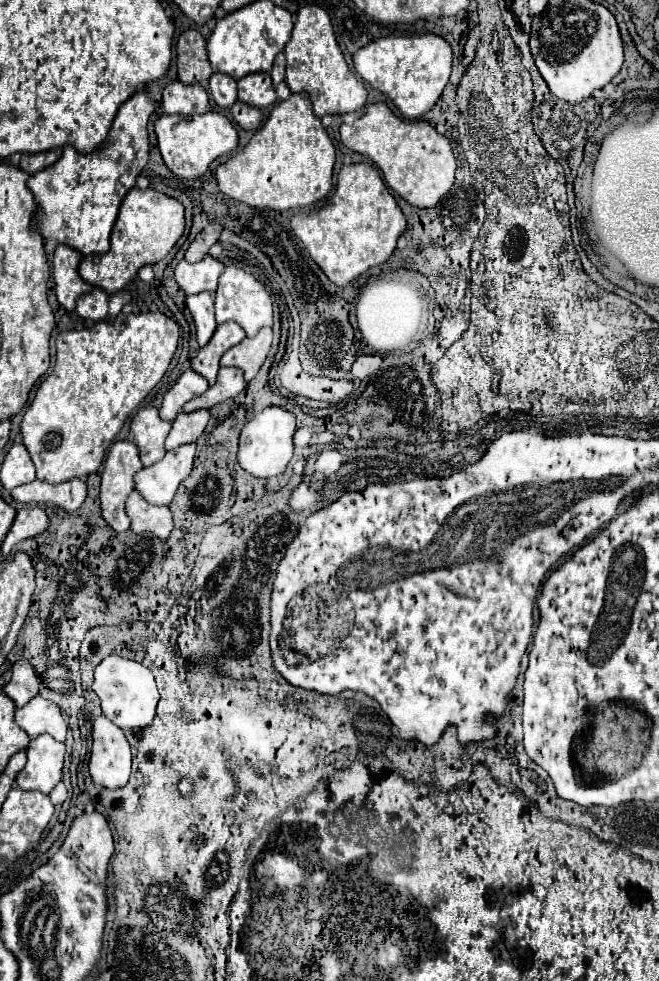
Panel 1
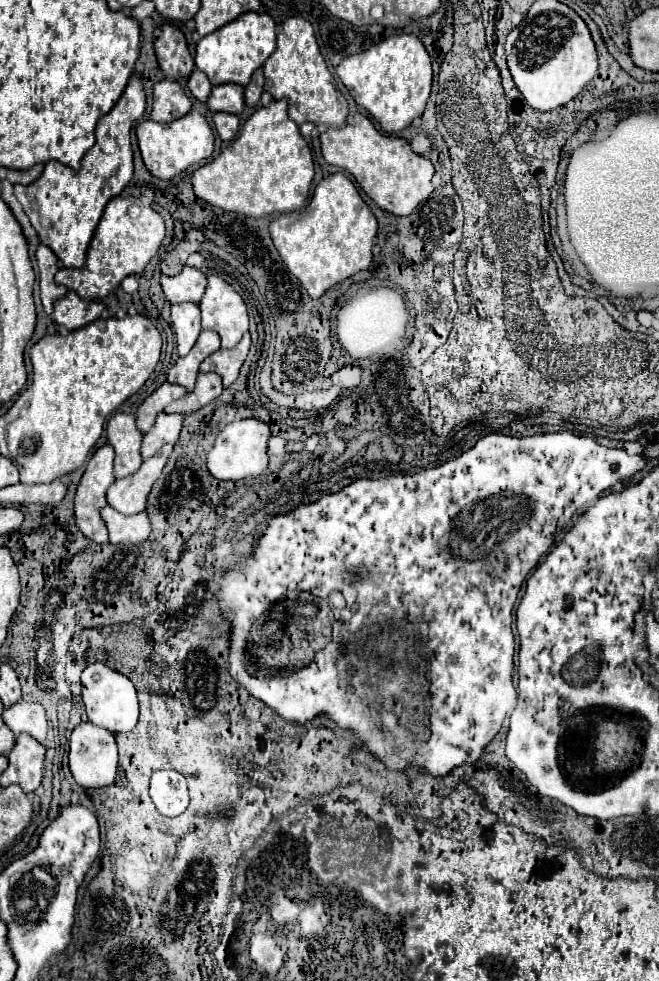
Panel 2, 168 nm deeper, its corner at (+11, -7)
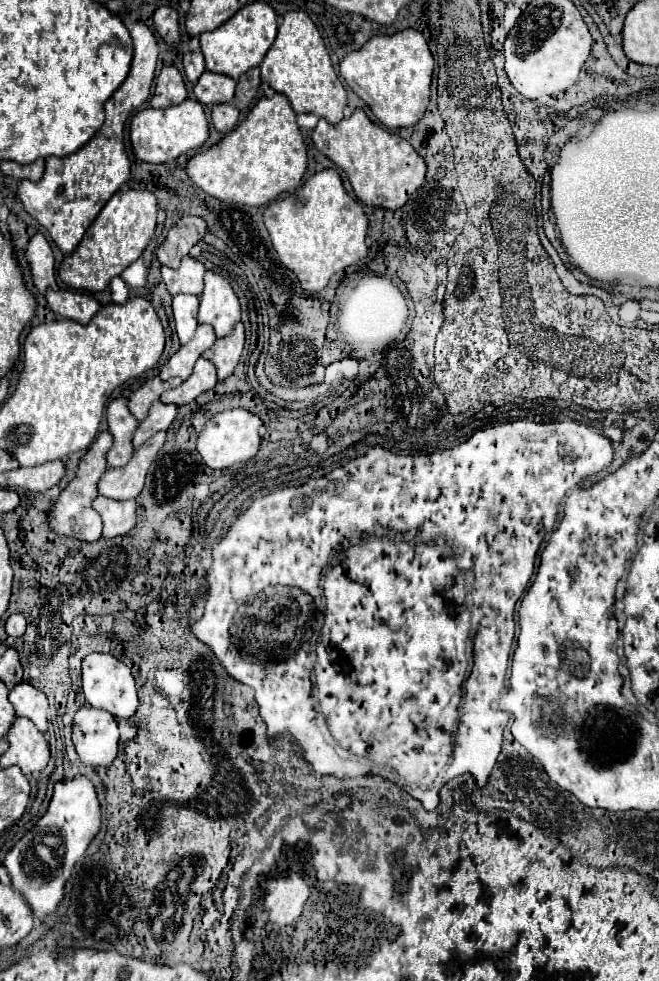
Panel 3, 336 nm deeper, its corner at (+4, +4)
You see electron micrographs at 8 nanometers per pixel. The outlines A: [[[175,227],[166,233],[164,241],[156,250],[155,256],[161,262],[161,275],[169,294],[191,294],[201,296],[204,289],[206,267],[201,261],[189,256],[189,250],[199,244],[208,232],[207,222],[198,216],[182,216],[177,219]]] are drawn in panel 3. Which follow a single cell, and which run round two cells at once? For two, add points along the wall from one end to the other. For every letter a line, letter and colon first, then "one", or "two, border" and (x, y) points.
A: two, border (188, 254), (174, 268), (162, 266)

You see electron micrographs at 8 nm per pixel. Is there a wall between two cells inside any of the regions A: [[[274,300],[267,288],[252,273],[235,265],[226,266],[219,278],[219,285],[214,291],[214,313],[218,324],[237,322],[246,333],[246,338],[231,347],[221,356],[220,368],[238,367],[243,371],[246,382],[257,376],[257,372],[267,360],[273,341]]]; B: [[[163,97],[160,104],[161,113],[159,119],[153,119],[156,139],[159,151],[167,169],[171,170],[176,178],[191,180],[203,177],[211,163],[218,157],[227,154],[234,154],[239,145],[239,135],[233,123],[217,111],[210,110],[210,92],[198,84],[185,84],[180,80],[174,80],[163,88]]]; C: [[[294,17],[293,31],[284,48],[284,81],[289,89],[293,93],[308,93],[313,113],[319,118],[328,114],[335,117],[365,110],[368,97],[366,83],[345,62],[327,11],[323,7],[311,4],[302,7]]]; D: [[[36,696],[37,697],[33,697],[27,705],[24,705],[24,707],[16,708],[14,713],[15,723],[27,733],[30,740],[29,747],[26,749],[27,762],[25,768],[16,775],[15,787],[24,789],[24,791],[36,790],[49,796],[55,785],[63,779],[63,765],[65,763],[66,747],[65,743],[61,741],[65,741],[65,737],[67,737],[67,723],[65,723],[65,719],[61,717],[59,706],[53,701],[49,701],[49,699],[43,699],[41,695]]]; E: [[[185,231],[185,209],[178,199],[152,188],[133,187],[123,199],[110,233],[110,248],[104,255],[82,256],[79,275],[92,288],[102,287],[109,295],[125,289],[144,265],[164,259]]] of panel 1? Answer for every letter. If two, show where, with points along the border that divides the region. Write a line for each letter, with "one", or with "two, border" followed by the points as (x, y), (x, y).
A: two, border (271, 327), (263, 326), (255, 335), (246, 337)
B: two, border (210, 110), (194, 115), (161, 112)
C: one
D: two, border (30, 740), (39, 734), (47, 733), (60, 742)
E: one

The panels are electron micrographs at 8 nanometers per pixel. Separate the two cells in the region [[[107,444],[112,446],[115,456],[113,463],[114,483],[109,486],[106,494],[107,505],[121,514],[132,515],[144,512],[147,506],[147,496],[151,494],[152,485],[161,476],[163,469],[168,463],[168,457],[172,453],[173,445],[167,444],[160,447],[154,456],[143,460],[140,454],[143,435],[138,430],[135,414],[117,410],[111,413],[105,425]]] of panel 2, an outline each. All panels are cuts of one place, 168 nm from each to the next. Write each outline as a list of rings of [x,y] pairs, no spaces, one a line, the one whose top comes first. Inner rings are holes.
[[[117,410],[111,413],[105,428],[107,444],[112,446],[115,453],[113,463],[115,479],[135,474],[143,462],[140,454],[143,435],[136,426],[135,414]]]
[[[173,445],[161,446],[154,456],[143,460],[135,474],[115,479],[106,494],[107,505],[121,514],[132,515],[144,512],[147,496],[151,494],[156,479],[161,476],[172,450]]]

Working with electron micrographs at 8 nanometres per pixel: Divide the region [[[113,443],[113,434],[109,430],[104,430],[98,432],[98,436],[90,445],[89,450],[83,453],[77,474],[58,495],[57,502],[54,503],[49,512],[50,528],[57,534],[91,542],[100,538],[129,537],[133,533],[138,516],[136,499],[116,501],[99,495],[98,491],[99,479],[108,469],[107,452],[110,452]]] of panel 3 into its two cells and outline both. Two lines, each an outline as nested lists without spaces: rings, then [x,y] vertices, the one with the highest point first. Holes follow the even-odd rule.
[[[109,430],[98,432],[98,436],[94,439],[93,444],[90,445],[89,450],[83,453],[77,468],[77,474],[67,485],[64,490],[58,495],[57,502],[50,510],[50,528],[57,534],[70,536],[81,541],[97,541],[102,538],[103,523],[101,515],[96,514],[93,507],[93,501],[99,495],[98,484],[101,476],[104,475],[108,469],[107,452],[114,443],[113,434]]]
[[[98,495],[93,501],[93,507],[101,515],[103,523],[102,538],[116,539],[129,537],[137,525],[136,499],[116,501],[103,495]]]

